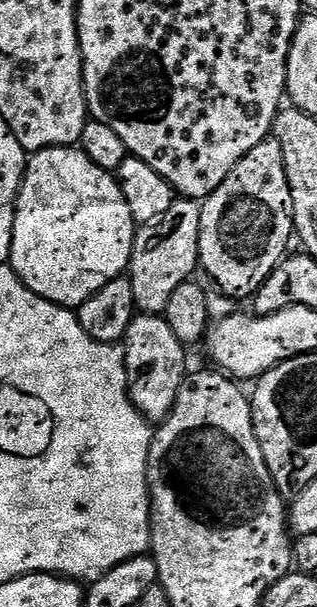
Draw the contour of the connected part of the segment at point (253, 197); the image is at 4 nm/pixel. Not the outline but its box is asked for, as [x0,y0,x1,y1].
[199,138,293,302]

